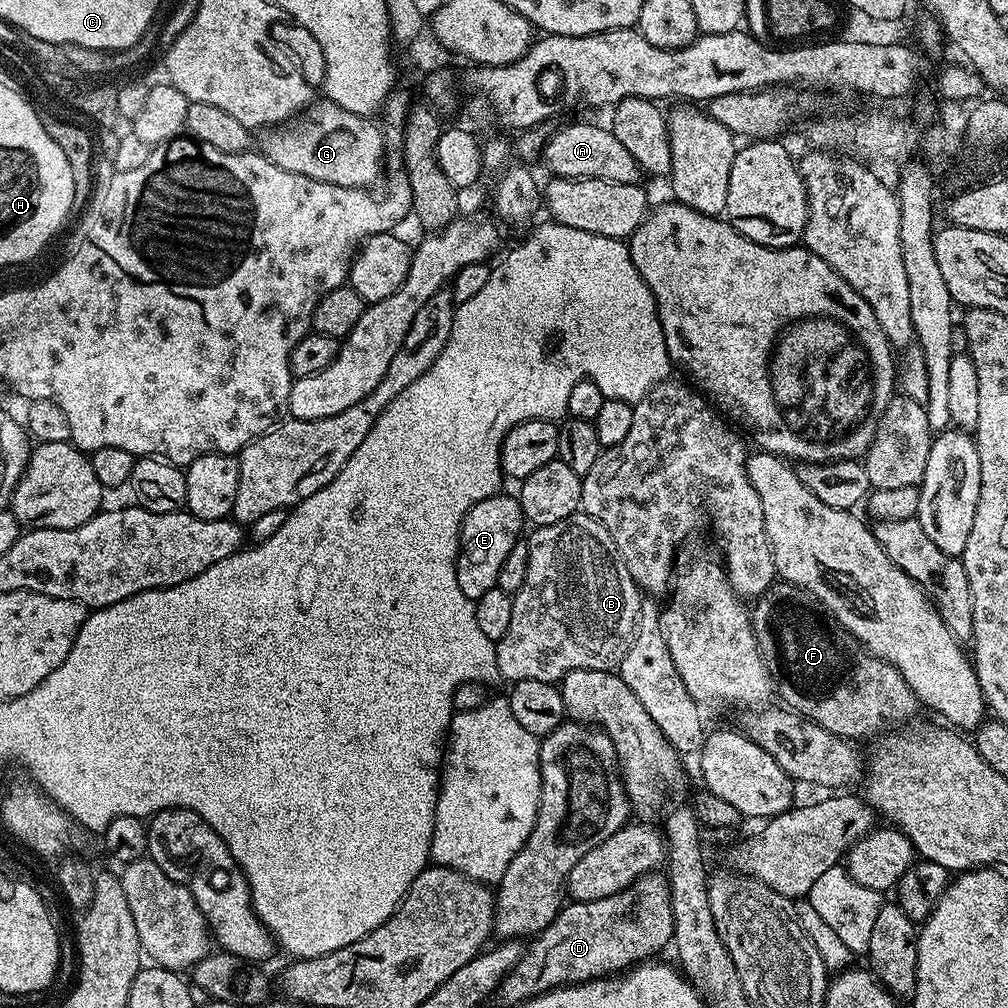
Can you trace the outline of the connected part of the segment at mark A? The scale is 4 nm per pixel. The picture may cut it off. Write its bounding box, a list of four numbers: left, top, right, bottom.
[542,124,642,184]

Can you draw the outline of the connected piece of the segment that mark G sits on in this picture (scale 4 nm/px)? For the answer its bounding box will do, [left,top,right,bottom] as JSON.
[258,98,386,190]

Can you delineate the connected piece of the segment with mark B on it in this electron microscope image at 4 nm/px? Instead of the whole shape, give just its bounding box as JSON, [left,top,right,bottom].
[495,514,642,684]

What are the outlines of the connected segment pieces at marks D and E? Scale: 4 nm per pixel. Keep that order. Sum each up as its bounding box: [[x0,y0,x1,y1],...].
[[495,870,673,1006],[456,494,526,600]]

